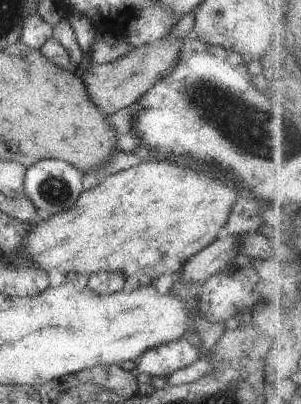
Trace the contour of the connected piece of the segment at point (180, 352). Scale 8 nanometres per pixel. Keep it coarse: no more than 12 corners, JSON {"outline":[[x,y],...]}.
{"outline":[[181,338],[132,362],[141,374],[168,379],[193,365],[200,351]]}

